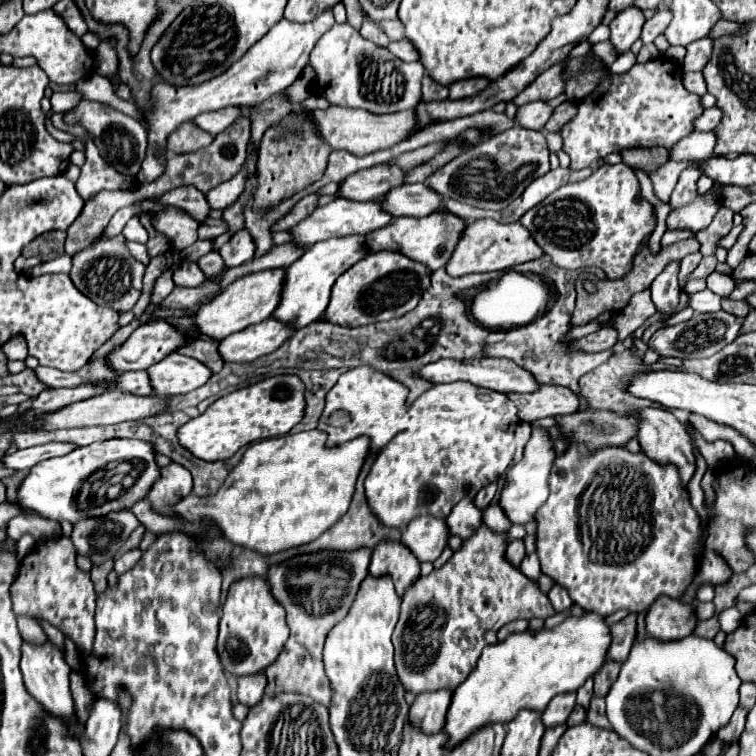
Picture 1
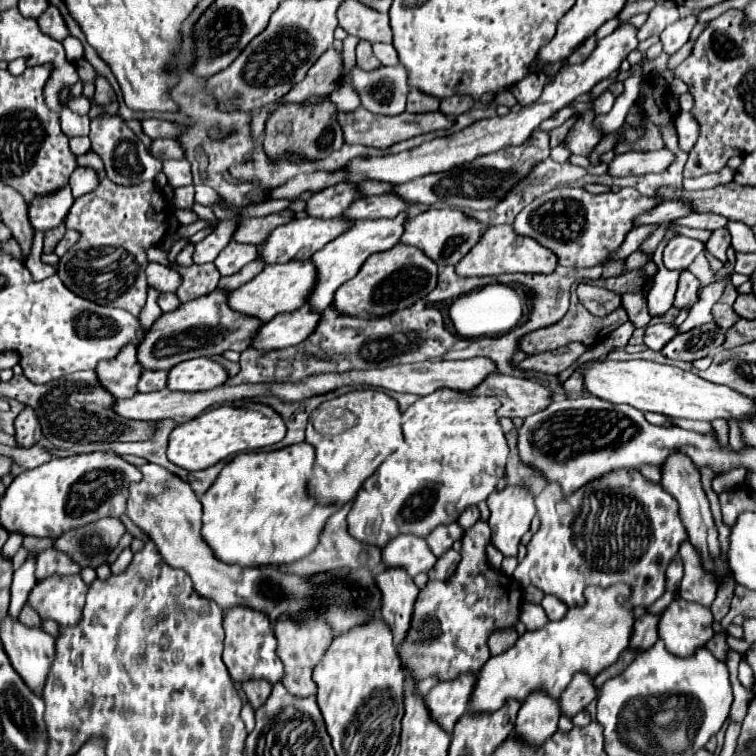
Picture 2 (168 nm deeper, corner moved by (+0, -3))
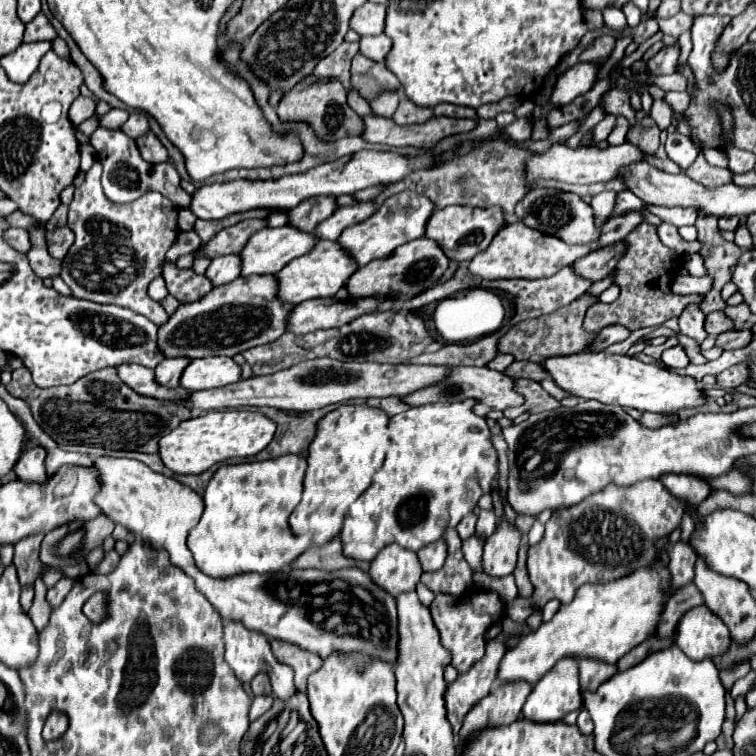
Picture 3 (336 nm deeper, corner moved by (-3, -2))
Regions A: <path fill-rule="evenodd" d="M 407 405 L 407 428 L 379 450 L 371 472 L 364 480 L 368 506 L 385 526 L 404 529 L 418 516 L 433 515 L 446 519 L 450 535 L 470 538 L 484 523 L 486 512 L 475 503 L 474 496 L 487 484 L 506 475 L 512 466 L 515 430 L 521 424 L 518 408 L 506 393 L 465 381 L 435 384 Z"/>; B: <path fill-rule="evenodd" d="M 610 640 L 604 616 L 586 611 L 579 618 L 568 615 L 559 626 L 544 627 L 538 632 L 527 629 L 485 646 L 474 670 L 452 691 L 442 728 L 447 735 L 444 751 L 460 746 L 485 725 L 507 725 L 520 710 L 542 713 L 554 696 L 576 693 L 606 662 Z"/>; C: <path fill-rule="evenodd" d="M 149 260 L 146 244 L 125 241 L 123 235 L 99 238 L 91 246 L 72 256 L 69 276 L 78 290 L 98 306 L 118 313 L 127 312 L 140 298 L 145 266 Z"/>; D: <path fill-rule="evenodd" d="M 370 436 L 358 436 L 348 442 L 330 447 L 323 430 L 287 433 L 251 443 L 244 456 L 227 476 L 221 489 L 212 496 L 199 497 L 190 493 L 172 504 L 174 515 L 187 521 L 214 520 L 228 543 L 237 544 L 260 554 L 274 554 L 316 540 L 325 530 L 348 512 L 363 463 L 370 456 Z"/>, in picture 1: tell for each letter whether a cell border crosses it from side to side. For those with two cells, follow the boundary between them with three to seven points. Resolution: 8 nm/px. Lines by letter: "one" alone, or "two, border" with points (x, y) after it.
A: two, border (473, 498), (465, 496), (450, 511), (446, 519)
B: one
C: two, border (126, 241), (125, 246), (128, 251), (145, 265)
D: one

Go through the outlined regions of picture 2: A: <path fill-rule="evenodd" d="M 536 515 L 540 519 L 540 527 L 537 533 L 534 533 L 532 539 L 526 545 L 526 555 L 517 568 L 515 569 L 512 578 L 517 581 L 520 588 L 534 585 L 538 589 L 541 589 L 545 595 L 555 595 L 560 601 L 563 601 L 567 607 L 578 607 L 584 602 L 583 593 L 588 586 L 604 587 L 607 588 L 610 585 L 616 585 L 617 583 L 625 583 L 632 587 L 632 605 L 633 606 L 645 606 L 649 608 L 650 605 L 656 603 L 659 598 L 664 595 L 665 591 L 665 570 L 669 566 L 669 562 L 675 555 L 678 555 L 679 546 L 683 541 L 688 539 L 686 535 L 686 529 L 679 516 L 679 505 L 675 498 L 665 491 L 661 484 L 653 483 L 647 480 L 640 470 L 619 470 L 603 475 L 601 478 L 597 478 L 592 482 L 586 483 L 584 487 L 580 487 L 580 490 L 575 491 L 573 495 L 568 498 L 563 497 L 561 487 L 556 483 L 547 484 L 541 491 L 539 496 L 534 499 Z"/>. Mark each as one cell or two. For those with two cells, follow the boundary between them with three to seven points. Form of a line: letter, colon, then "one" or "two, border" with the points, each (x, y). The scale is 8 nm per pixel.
A: one

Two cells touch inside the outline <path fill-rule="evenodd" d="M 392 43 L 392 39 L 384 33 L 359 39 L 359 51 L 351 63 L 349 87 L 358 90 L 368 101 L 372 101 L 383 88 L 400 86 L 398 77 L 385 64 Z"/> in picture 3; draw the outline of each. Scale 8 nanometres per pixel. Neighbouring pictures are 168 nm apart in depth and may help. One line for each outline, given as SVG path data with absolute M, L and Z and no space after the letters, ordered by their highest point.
M387 34L364 36L359 39L359 52L366 58L385 63L386 56L392 50L392 39Z
M358 51L351 63L349 87L358 90L368 101L381 92L383 88L398 88L398 77L386 67L385 63L374 62Z

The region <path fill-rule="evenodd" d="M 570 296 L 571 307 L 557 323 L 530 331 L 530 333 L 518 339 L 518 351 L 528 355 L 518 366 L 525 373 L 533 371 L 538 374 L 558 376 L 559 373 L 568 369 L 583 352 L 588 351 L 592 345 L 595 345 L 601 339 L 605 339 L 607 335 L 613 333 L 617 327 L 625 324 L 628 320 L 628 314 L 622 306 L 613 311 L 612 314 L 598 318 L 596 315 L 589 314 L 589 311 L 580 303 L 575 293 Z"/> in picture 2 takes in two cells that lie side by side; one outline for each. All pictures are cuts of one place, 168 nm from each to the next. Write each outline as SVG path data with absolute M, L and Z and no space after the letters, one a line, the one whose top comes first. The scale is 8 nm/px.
M575 293L570 296L571 307L565 312L563 318L557 321L557 323L553 323L553 325L530 331L527 335L521 336L521 338L518 339L518 351L522 351L530 356L537 353L557 350L561 347L569 346L573 342L582 343L582 346L592 347L592 345L595 345L601 341L601 339L605 339L607 335L613 333L617 327L625 324L628 320L628 314L622 306L616 309L616 311L613 311L612 314L598 318L596 315L589 314L589 311L580 303Z
M573 342L569 346L557 350L527 356L524 361L519 363L518 368L524 370L525 373L533 371L538 374L558 376L589 348L582 346L582 343Z

